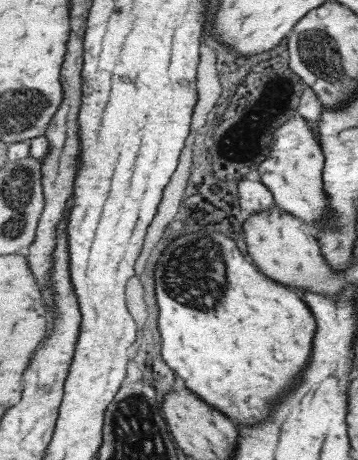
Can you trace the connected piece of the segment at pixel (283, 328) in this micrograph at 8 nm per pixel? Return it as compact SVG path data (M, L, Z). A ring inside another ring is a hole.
M203 228L191 233L180 235L171 240L164 250L160 253L154 270L154 288L156 304L158 305L158 331L162 338L161 356L164 363L180 378L183 378L186 388L196 394L200 400L204 400L210 408L218 409L227 417L248 424L254 424L258 420L264 420L268 414L268 408L294 384L298 374L306 368L310 350L314 344L316 336L316 319L298 292L290 287L284 286L278 281L272 280L269 276L262 274L254 264L246 260L246 256L238 250L236 241L232 240L226 233L212 230L212 228Z

